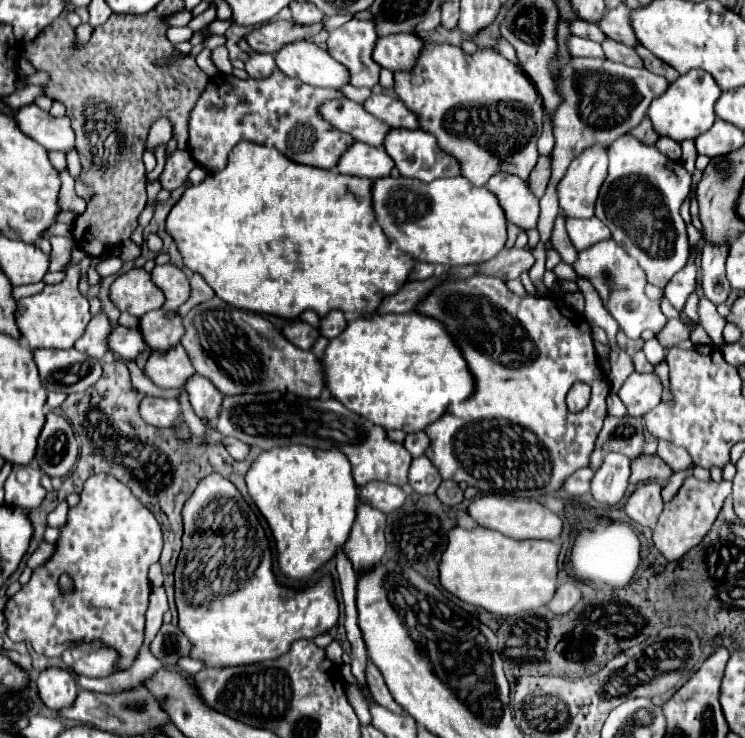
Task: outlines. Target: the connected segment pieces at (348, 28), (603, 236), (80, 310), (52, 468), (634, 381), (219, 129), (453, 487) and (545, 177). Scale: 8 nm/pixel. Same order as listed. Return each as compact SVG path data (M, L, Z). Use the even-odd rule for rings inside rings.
M357 18L333 30L327 40L329 54L349 68L353 86L373 88L379 84L381 66L371 60L375 40L375 24Z
M567 218L567 232L577 250L589 248L601 240L609 240L611 232L609 228L599 220L599 218L587 218L587 220L577 220L577 218Z
M73 256L63 282L59 282L55 286L45 286L43 292L29 296L29 298L21 298L17 302L17 312L15 312L17 326L21 330L23 340L31 348L63 348L63 350L67 350L67 348L73 348L73 344L85 332L85 326L91 320L91 314L89 314L87 298L83 298L77 290L79 262L81 262L81 258Z
M49 412L43 432L39 436L37 460L35 460L37 466L47 476L61 478L73 468L73 464L77 462L77 454L79 448L69 422L61 414Z
M633 372L619 390L621 402L631 416L645 416L661 402L663 382L655 372Z
M279 68L261 80L241 80L233 74L217 74L209 80L207 88L189 112L189 152L201 168L213 174L227 166L227 156L237 142L249 140L255 144L273 146L297 164L331 170L355 142L353 136L333 128L319 114L319 108L327 100L335 98L345 96L341 90L301 84L301 80L285 76Z
M445 480L445 482L439 486L439 490L437 490L437 498L439 498L443 504L447 504L447 506L455 506L455 504L463 502L463 490L459 488L457 482Z
M541 156L537 166L533 168L529 180L531 180L531 188L533 192L541 198L545 194L545 188L549 184L549 178L551 178L551 156Z

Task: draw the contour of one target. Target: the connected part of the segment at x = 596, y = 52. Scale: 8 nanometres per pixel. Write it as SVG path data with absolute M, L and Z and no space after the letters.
M571 36L569 38L569 52L571 56L591 56L591 58L605 58L601 44L587 40L587 38L579 38L579 36Z

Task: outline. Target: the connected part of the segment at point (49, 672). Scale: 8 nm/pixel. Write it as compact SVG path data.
M49 666L37 676L37 688L41 700L47 704L47 708L53 710L71 706L79 692L71 672L57 666Z

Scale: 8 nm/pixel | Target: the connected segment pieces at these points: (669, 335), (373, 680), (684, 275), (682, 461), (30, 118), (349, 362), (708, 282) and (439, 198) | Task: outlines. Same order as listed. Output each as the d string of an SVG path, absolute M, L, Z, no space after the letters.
M673 318L669 320L669 324L665 326L665 332L659 336L659 342L663 346L675 346L679 340L689 340L689 334L693 330L693 326L697 326L693 320L691 322L685 322L681 318Z
M373 662L367 664L367 682L369 682L371 694L373 694L373 698L377 700L379 706L387 708L387 710L393 712L393 714L407 714L407 712L405 712L405 710L403 710L403 708L393 700L389 688L387 688L383 676L381 676L381 672L377 670L377 666L375 666Z
M689 260L681 272L677 272L665 288L665 298L675 306L683 308L687 296L695 290L697 284L697 264Z
M659 442L657 454L663 458L665 464L669 464L673 468L673 472L687 472L687 476L693 472L695 464L693 464L693 460L685 448L677 448L673 444Z
M29 104L19 108L15 120L27 136L37 140L47 150L57 150L63 154L75 150L75 132L67 116L53 118L49 112L41 110L39 106Z
M421 312L353 318L345 332L341 332L337 340L331 340L321 362L325 366L325 382L331 396L335 396L349 410L381 424L385 430L425 430L445 414L447 406L465 402L475 394L475 380L461 348L439 320L423 316Z
M705 246L701 250L701 288L715 306L723 304L729 296L729 282L725 278L725 256L727 246Z
M403 176L375 180L373 210L397 248L409 252L419 262L443 268L485 262L501 252L507 242L507 218L497 196L485 186L473 186L463 176L429 184L405 180Z

